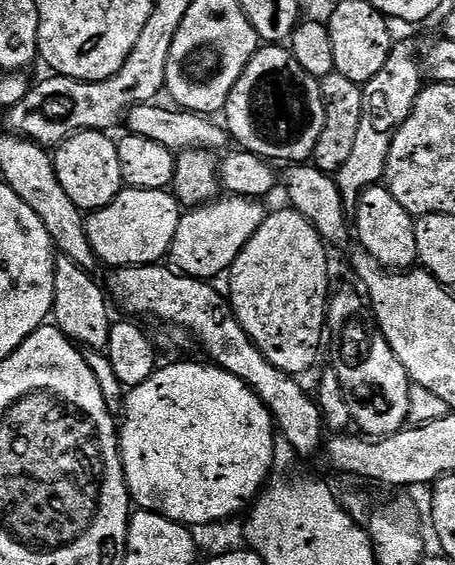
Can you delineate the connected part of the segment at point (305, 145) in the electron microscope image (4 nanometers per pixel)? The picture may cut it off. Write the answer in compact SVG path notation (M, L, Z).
M261 46L258 47L256 54L251 58L251 62L243 70L243 74L239 78L239 82L235 82L235 90L231 90L229 100L223 109L224 127L227 129L230 137L234 141L238 140L240 147L247 152L253 152L256 156L265 157L266 161L278 162L277 160L289 160L285 162L305 162L310 159L315 150L315 142L319 142L319 134L323 134L323 122L325 121L325 103L321 97L321 82L318 77L307 74L307 70L303 70L303 66L299 66L299 62L293 57L292 51L285 46Z

